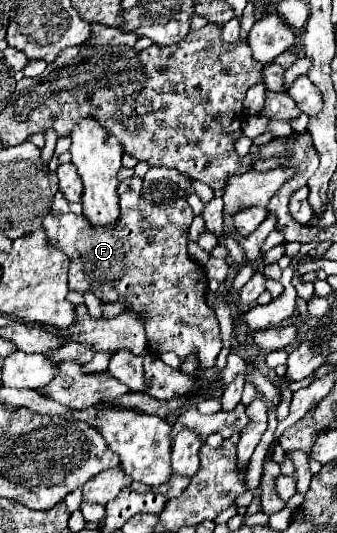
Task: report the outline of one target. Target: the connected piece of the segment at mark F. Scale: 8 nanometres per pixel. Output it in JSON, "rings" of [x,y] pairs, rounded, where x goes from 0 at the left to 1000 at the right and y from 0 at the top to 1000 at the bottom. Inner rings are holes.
{"rings":[[[415,332],[368,336],[350,347],[350,373],[356,373],[356,426],[332,426],[332,433],[285,433],[279,426],[261,426],[261,415],[249,403],[220,403],[202,388],[196,370],[172,358],[160,366],[154,396],[131,411],[125,426],[142,448],[142,460],[154,467],[184,471],[208,486],[208,508],[202,508],[202,531],[220,546],[273,546],[297,565],[344,565],[350,557],[374,557],[386,568],[386,580],[404,587],[427,587],[433,595],[433,632],[439,632],[439,655],[445,662],[493,662],[516,659],[534,674],[564,666],[570,659],[588,662],[593,689],[635,689],[641,666],[659,655],[653,636],[653,614],[635,583],[611,572],[611,550],[617,550],[617,523],[605,516],[599,497],[576,493],[552,475],[552,448],[534,445],[534,426],[558,426],[576,411],[576,396],[552,381],[552,373],[516,373],[510,381],[427,381],[415,373]]]}

